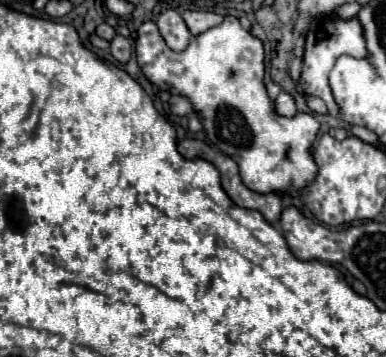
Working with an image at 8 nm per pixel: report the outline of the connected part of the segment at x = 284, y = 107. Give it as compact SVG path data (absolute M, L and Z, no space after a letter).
M280 91L278 99L276 99L276 111L278 111L280 115L286 115L286 117L290 117L290 115L296 113L296 103L294 103L294 99L292 99L290 93Z

